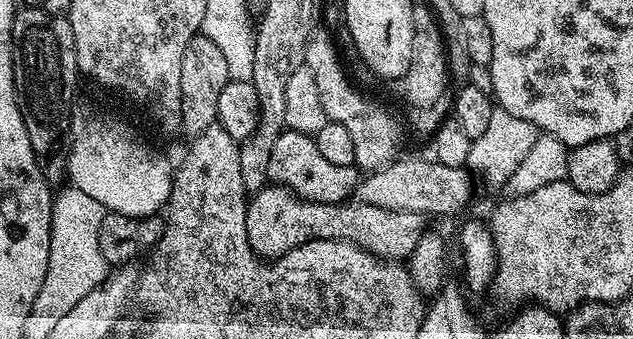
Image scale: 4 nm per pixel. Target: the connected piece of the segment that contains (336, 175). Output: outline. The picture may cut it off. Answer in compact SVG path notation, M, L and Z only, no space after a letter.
M282 131L272 145L268 160L268 180L271 184L286 187L300 199L313 203L344 203L357 192L360 171L357 166L335 165L316 149L314 137L295 131Z

